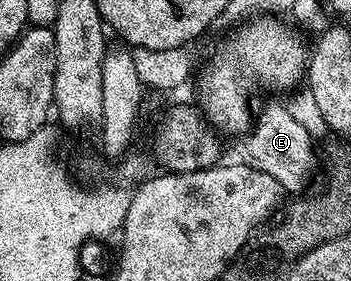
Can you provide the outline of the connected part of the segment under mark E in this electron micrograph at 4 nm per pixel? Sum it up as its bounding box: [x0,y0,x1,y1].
[235,102,318,193]

